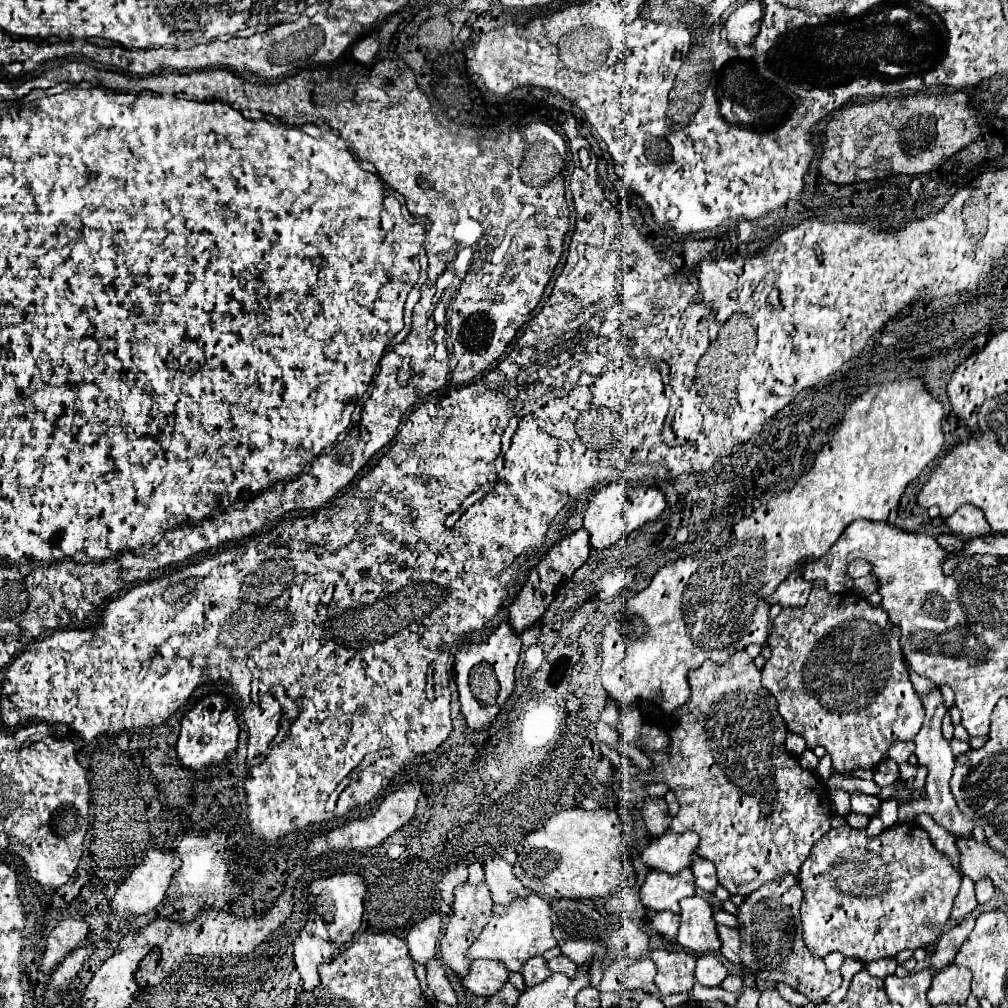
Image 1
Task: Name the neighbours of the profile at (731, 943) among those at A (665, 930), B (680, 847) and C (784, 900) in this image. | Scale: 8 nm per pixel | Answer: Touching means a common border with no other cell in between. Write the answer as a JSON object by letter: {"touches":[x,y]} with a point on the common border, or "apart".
{"A":"apart","B":"apart","C":{"touches":[741,948]}}

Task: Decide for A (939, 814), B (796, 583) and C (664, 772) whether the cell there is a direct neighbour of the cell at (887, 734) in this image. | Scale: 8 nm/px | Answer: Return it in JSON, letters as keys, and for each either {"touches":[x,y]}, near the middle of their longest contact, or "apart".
{"A":{"touches":[923,716]},"B":{"touches":[804,604]},"C":{"touches":[775,700]}}

